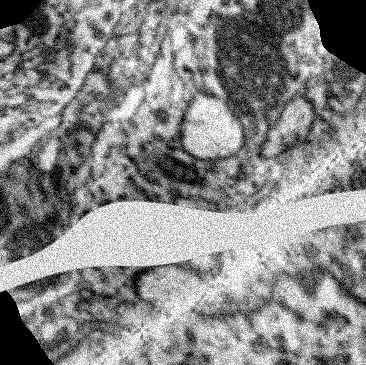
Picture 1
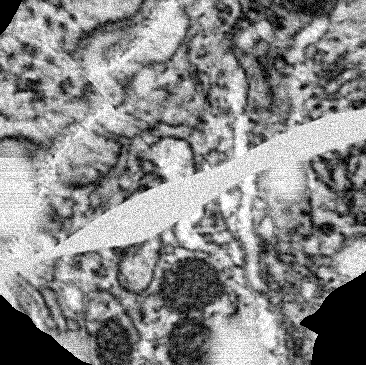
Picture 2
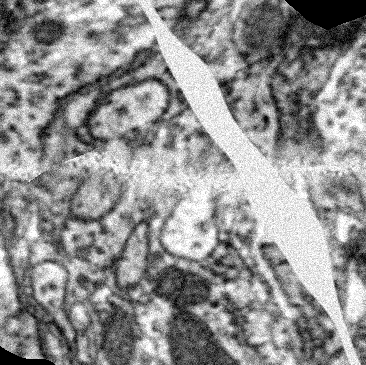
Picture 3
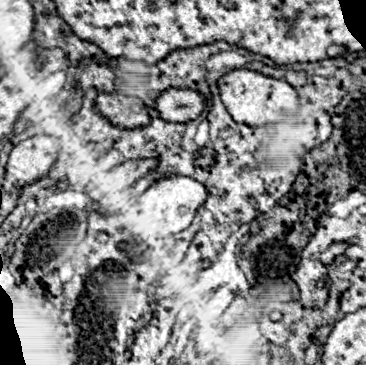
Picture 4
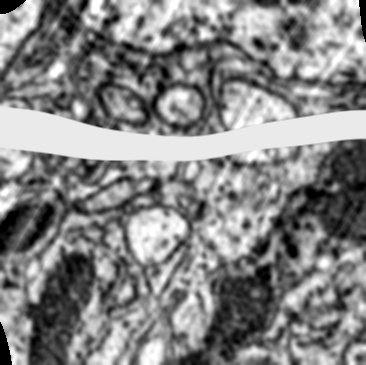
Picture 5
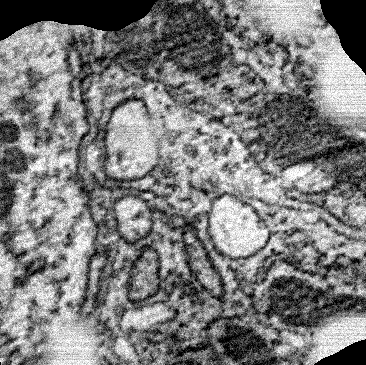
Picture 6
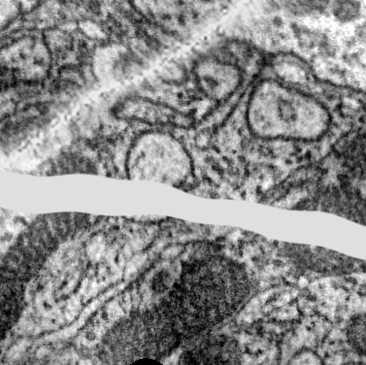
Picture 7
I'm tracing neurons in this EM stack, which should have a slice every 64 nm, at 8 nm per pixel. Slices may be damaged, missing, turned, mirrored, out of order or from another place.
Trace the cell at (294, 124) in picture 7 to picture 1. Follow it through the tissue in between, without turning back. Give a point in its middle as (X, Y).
(166, 287)

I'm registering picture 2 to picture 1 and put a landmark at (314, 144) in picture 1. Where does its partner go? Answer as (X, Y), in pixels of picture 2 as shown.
(104, 258)

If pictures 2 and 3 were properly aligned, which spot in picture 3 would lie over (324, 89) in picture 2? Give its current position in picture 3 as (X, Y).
(349, 118)

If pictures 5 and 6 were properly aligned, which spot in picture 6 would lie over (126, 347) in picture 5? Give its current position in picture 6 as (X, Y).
(350, 238)

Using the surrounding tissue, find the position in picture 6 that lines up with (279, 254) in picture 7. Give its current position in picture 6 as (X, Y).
(229, 87)

